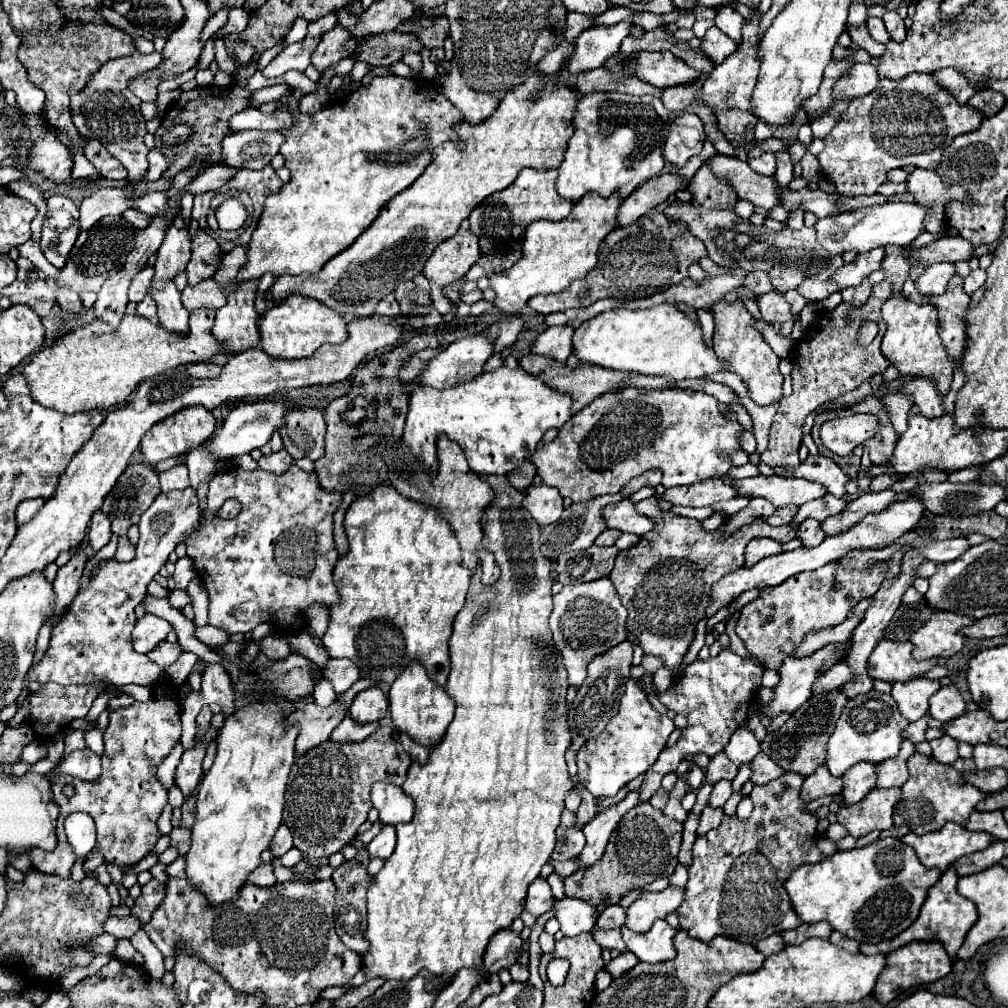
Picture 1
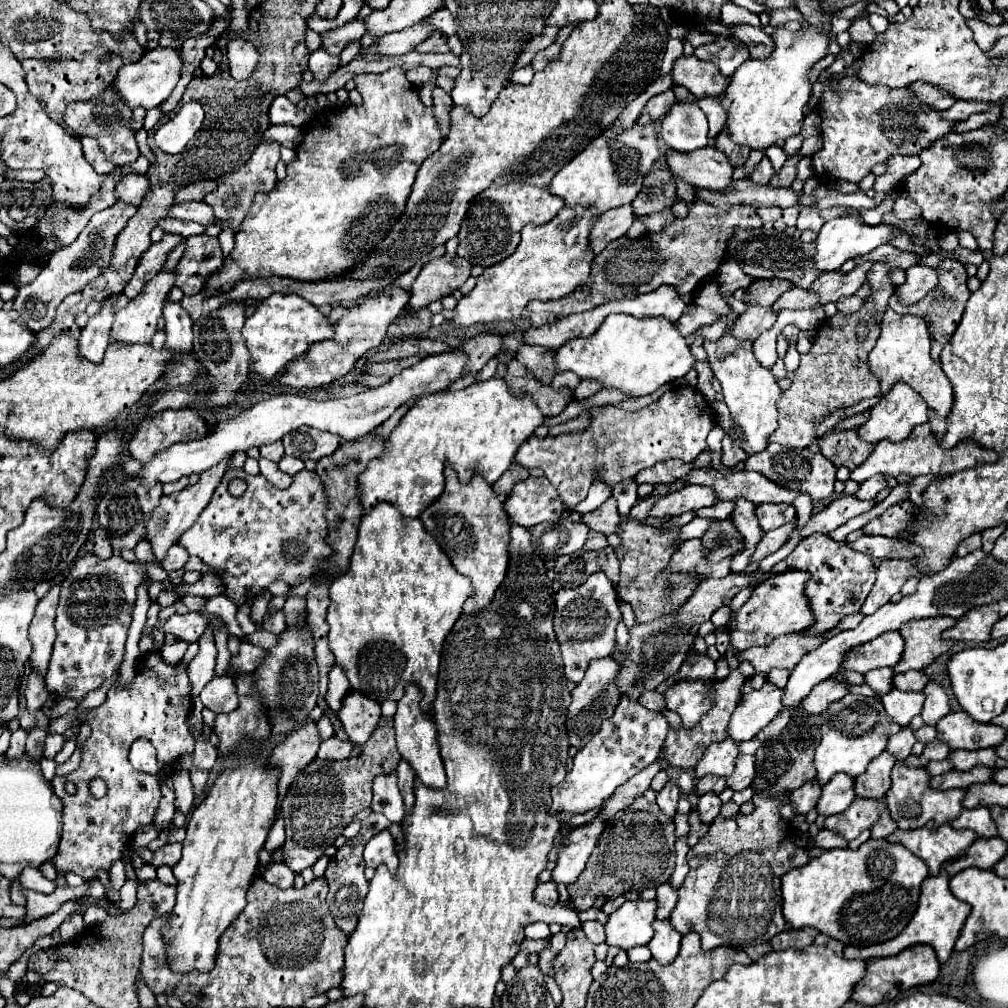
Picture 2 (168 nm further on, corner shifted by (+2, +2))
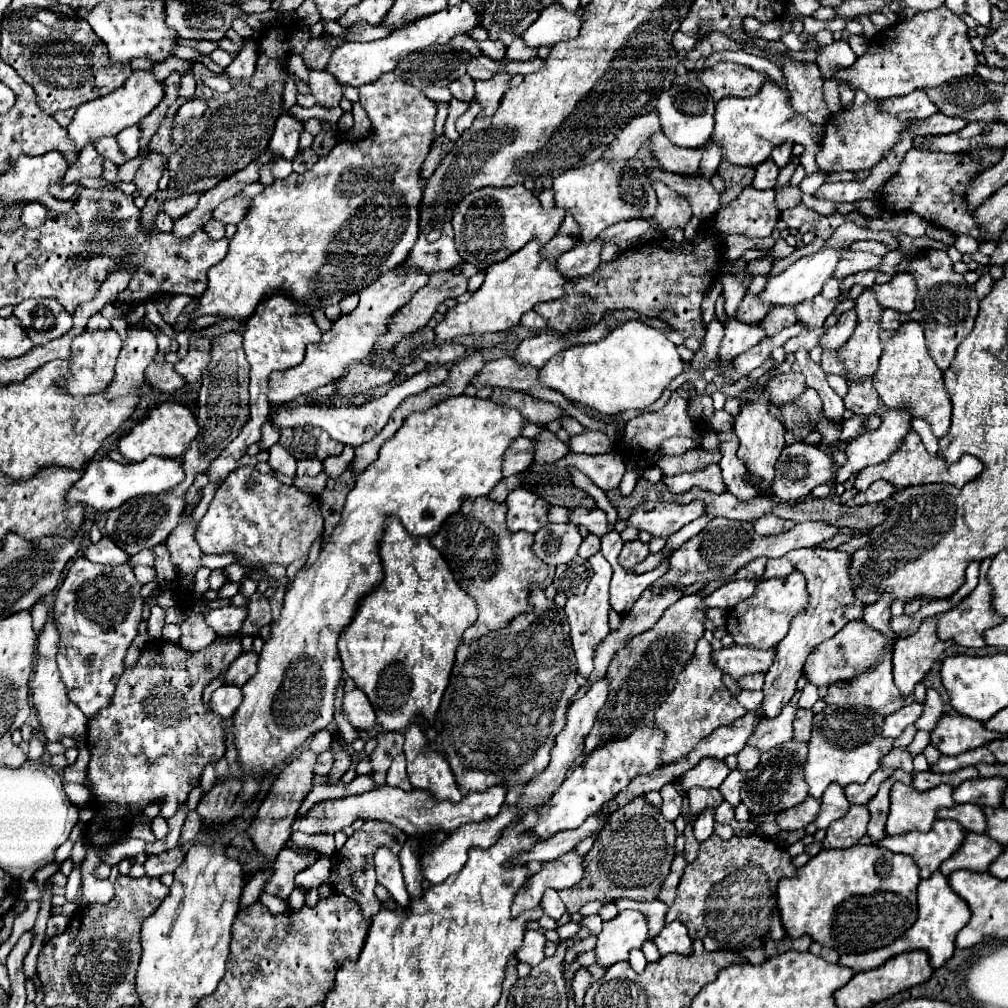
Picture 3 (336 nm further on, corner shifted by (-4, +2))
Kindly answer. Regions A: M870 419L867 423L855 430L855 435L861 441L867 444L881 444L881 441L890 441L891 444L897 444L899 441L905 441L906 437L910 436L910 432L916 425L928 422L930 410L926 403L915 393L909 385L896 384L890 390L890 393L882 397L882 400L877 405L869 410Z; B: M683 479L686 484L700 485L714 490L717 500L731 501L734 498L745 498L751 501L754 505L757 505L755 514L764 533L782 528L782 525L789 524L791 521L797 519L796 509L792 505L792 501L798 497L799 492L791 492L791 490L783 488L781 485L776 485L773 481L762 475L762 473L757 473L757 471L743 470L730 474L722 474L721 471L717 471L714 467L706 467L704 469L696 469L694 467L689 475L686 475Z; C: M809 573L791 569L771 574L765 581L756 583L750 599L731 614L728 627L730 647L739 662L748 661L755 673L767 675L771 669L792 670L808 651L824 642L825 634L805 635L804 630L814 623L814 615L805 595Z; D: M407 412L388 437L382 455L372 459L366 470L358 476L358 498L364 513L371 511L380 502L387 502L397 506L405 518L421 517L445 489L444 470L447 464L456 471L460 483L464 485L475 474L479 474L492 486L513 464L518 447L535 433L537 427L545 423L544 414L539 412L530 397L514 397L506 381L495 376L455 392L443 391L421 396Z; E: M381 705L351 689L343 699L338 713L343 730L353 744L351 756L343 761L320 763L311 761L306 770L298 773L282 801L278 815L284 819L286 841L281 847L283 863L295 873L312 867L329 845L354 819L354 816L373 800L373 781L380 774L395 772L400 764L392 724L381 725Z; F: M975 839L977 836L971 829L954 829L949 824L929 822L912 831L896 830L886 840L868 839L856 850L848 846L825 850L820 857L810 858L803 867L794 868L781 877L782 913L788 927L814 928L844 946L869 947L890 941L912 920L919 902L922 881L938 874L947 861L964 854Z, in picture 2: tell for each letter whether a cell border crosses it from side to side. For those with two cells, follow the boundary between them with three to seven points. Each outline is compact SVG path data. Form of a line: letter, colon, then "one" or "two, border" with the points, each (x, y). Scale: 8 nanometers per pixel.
A: one
B: two, border (791, 504), (786, 502), (763, 502), (757, 506)
C: two, border (802, 632), (776, 636), (761, 647), (753, 646), (743, 650), (732, 648)
D: one
E: two, border (380, 725), (363, 742), (353, 744)
F: two, border (884, 840), (905, 846), (926, 865), (929, 875)

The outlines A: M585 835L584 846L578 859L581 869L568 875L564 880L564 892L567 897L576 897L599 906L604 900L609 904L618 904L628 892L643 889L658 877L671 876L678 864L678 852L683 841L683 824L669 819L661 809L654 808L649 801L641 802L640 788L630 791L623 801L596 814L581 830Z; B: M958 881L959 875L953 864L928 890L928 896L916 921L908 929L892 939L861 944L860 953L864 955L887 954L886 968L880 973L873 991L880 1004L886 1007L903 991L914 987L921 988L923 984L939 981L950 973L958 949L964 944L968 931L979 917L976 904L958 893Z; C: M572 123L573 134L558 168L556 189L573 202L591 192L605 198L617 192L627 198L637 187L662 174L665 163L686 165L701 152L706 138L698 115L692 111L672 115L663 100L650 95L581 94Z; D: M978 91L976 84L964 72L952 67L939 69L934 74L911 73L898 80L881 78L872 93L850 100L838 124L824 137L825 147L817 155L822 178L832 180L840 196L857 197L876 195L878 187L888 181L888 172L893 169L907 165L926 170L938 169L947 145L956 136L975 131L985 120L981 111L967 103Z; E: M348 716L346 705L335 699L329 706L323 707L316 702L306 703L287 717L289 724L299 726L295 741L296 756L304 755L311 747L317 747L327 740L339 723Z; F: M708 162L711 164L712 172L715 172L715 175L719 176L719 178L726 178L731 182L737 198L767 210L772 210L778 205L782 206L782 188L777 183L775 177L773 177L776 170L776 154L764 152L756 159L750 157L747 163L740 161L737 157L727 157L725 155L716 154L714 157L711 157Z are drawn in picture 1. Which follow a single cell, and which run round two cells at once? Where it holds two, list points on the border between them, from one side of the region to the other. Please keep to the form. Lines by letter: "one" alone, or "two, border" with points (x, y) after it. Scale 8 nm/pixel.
A: two, border (641, 802), (617, 823), (605, 845), (603, 855), (589, 866), (582, 868)
B: two, border (887, 954), (899, 946), (914, 940), (938, 940), (952, 960)
C: two, border (674, 115), (663, 142), (662, 154), (666, 162)
D: two, border (933, 74), (933, 77), (960, 102), (966, 102)
E: one
F: two, border (747, 161), (757, 172), (772, 176)

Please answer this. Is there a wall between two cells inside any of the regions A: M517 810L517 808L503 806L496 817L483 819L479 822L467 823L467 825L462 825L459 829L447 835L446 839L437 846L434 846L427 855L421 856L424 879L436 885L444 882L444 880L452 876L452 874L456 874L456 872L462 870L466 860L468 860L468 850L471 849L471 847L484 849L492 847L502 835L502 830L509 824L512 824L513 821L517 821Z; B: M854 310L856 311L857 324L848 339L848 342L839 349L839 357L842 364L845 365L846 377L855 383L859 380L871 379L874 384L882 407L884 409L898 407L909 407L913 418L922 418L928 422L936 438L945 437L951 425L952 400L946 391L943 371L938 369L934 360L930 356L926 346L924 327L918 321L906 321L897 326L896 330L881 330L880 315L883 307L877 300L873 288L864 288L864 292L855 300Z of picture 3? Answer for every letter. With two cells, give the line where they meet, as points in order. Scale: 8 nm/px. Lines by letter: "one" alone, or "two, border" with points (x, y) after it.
A: one
B: two, border (881, 330), (878, 334), (882, 349), (876, 370), (869, 378)

